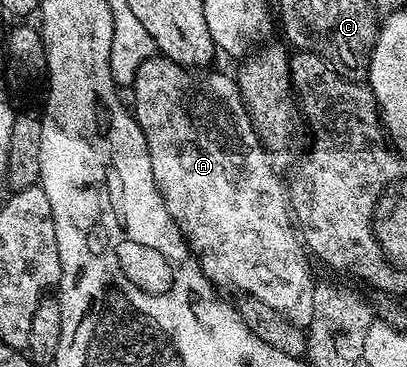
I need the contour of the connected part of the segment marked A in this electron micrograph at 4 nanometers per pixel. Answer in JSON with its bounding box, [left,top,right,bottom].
[130,54,314,326]

